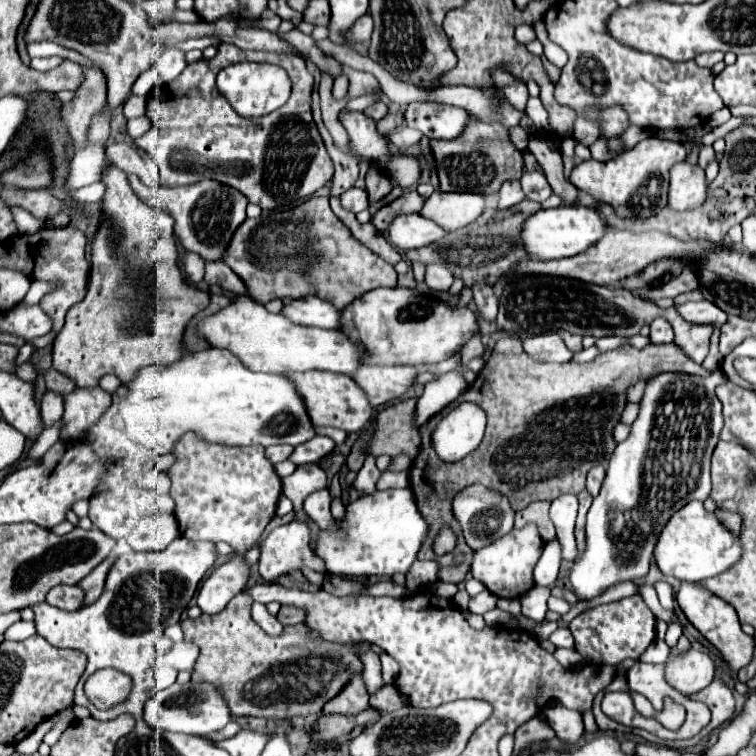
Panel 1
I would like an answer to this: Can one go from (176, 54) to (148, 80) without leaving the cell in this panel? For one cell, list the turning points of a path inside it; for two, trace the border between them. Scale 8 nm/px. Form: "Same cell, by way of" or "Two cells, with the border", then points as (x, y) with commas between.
Two cells, with the border (155, 64), (157, 65), (159, 71), (159, 78), (161, 84)

